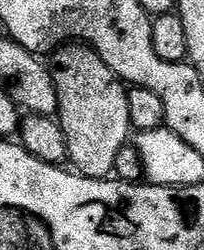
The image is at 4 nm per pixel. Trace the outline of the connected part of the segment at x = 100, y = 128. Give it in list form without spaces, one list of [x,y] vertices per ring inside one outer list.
[[[73,41],[52,52],[52,59],[51,70],[57,90],[56,118],[60,119],[61,128],[67,137],[69,163],[75,168],[76,174],[85,175],[89,179],[110,178],[116,169],[116,157],[130,142],[133,131],[131,113],[127,109],[129,92],[126,84],[121,82],[121,78],[109,68],[103,57],[99,57],[99,53],[92,46]]]

